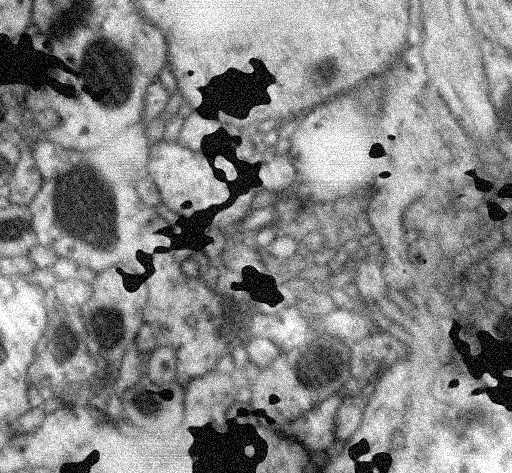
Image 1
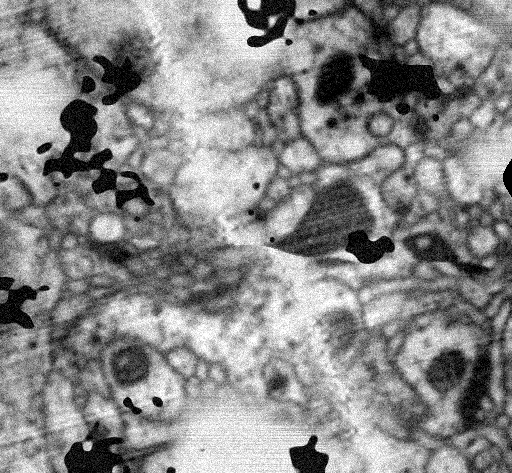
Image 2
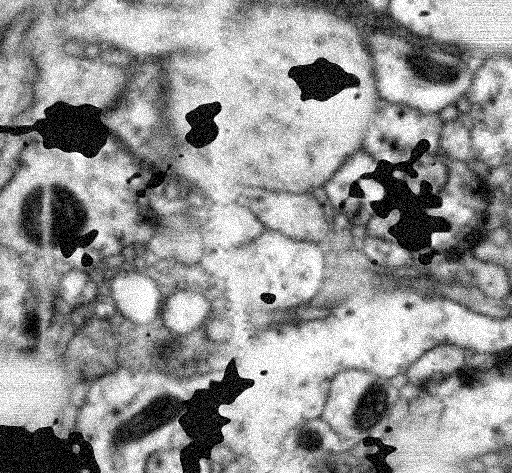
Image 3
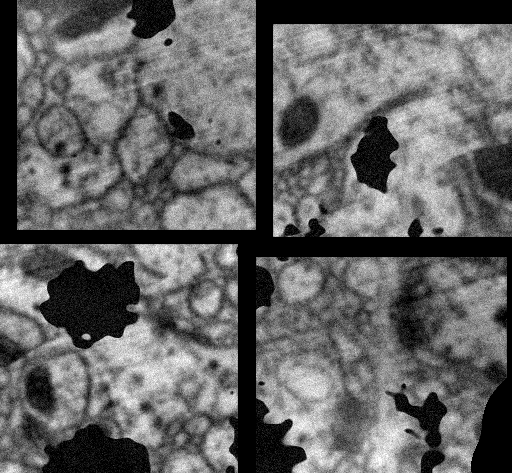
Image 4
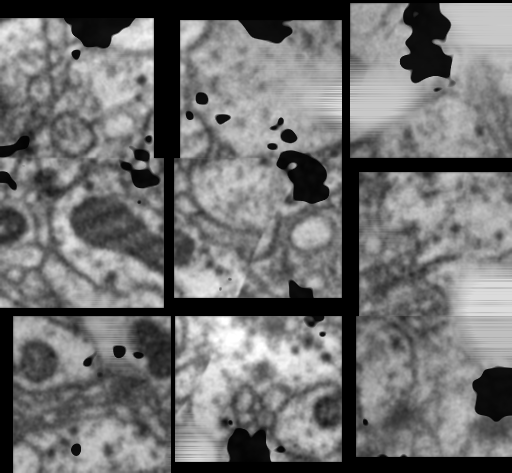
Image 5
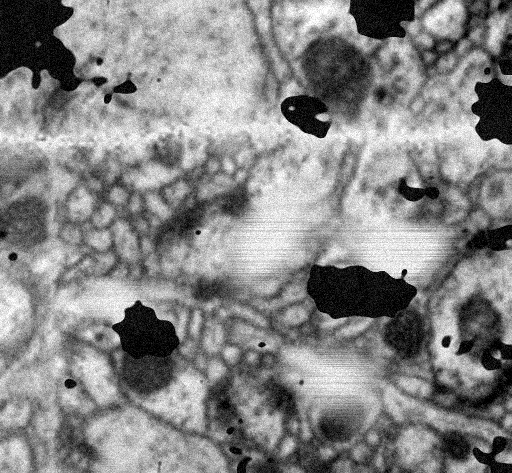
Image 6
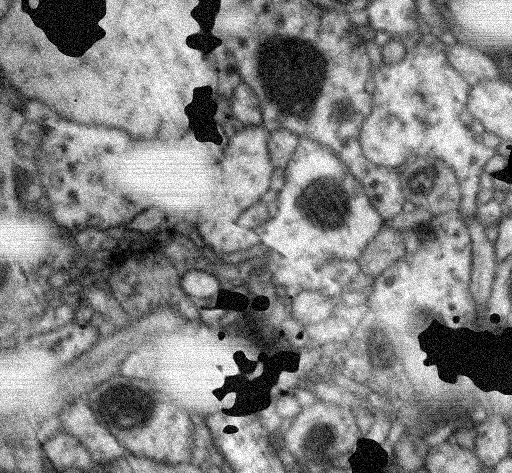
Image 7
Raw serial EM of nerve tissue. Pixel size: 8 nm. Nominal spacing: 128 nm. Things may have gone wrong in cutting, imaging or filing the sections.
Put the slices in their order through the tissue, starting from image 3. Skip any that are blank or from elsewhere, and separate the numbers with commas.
3, 4, 5, 2, 1, 7, 6

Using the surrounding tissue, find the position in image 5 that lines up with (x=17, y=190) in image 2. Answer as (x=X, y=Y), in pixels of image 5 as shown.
(x=446, y=268)

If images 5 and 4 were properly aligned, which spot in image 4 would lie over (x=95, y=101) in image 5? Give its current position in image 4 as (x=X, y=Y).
(x=84, y=95)

